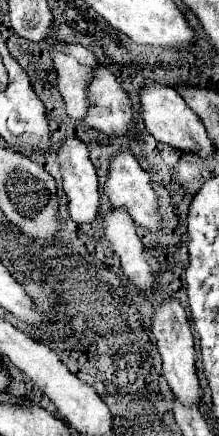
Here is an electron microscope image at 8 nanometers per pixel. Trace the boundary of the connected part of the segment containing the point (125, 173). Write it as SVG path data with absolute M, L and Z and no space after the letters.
M124 148L120 152L116 152L116 156L110 158L110 166L108 166L108 180L104 184L104 194L108 196L108 200L112 202L114 208L124 206L132 220L136 220L136 224L148 228L148 230L160 230L160 216L158 216L158 204L156 204L156 194L150 186L150 176L140 168L138 160L134 158L132 150Z

